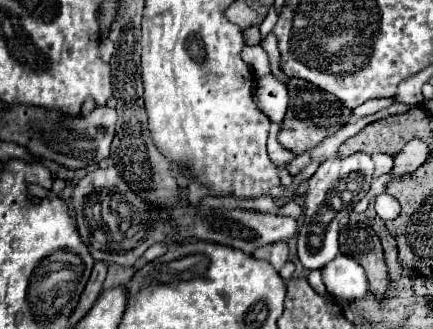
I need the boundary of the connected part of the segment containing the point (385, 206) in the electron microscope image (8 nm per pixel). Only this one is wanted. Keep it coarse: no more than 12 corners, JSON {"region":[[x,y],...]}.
{"region":[[383,193],[375,199],[375,211],[383,221],[399,215],[395,197]]}

